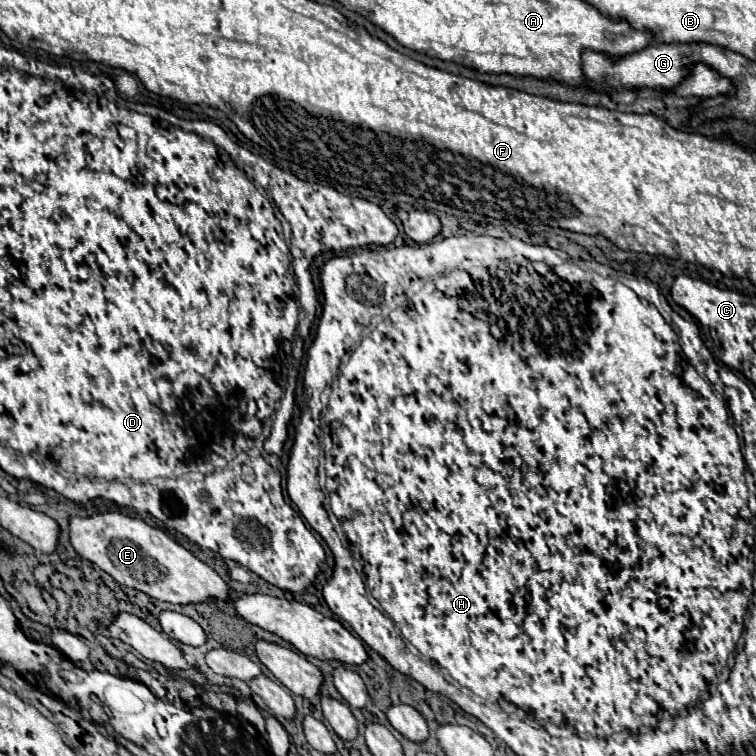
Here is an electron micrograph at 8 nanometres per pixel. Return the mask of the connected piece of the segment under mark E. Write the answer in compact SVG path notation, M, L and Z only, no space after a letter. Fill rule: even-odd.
M100 513L94 517L70 519L70 543L76 553L102 571L106 571L120 585L132 587L150 595L152 599L172 605L204 603L208 599L234 599L228 583L206 563L196 559L190 551L180 547L162 529L146 525L142 519L132 519L122 513Z

